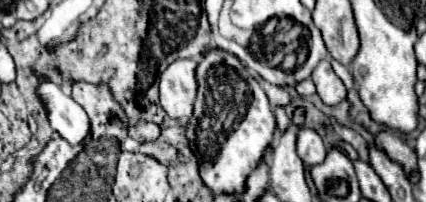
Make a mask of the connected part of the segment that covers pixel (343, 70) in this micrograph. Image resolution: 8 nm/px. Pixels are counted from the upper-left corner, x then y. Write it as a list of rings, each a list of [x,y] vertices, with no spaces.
[[[331,60],[331,65],[334,67],[336,75],[344,81],[344,85],[346,85],[348,89],[352,89],[352,87],[354,87],[354,79],[352,79],[350,69],[348,69],[348,67],[344,67],[344,65],[340,65],[340,63],[336,63],[335,60]]]

